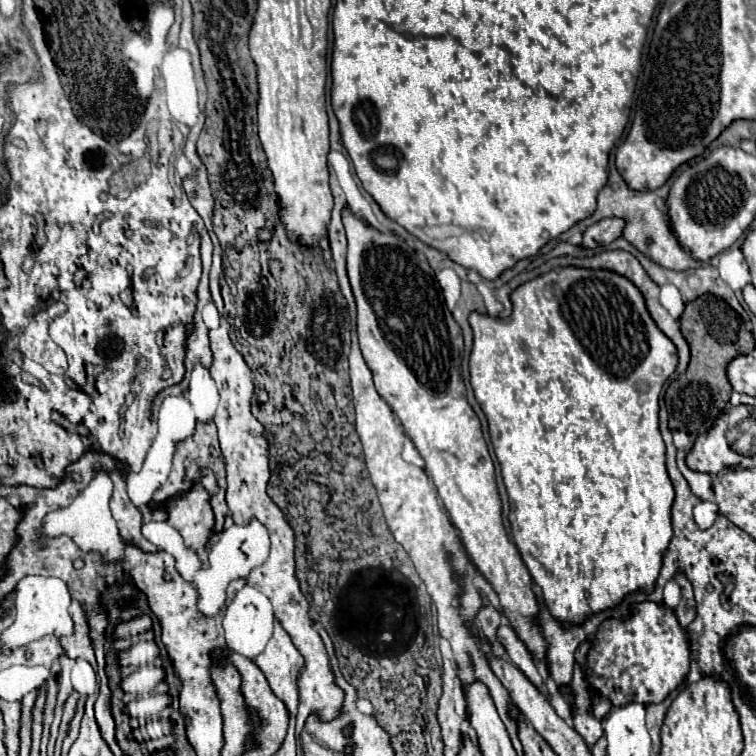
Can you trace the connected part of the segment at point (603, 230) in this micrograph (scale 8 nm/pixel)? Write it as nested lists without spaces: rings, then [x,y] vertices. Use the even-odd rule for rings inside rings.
[[[601,219],[595,225],[591,225],[585,233],[583,233],[583,241],[581,247],[583,249],[597,249],[597,247],[605,247],[609,245],[613,239],[617,239],[623,231],[623,221],[621,219]]]

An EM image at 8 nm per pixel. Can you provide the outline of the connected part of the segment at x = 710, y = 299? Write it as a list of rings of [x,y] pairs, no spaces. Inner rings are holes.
[[[701,295],[695,301],[689,301],[679,323],[681,333],[691,347],[691,361],[685,375],[669,383],[665,391],[665,405],[669,413],[669,429],[697,437],[709,431],[727,405],[731,397],[731,385],[725,373],[727,363],[753,349],[753,335],[745,329],[741,317],[715,295]]]

